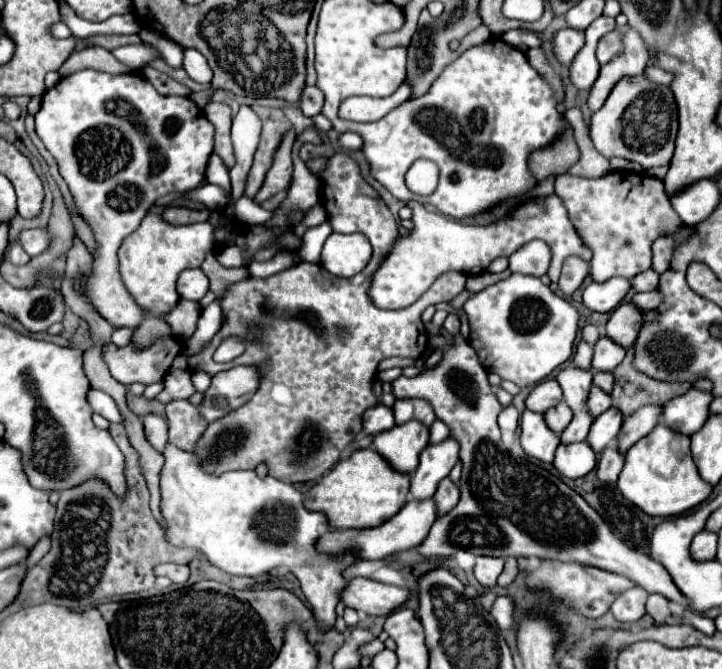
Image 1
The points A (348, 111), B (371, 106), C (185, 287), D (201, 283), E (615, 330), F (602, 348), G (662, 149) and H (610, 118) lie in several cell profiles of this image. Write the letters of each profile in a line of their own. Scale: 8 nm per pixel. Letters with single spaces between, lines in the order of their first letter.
A B
C D
E
F
G H

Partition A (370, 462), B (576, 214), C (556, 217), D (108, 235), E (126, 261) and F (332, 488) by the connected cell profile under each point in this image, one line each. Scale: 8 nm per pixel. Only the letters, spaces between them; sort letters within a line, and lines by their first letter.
A F
B
C
D
E

